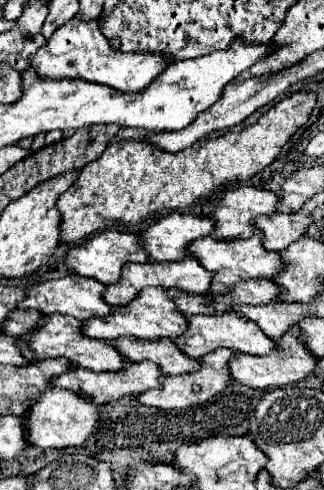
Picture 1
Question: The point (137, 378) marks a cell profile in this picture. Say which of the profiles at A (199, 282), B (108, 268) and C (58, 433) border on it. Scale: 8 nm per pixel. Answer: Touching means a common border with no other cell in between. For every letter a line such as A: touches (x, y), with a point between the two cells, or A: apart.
A: apart
B: apart
C: touches (77, 393)

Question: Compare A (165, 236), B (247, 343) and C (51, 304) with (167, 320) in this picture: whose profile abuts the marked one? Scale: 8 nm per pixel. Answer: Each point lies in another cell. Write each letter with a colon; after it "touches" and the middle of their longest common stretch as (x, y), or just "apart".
A: apart
B: touches (186, 329)
C: touches (101, 317)

